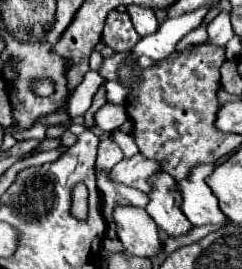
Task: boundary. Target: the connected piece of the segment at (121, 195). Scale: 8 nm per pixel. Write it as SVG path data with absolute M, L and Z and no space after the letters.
M96 173L96 185L102 195L102 213L106 219L106 235L111 239L117 237L116 227L112 215L116 205L132 205L132 207L146 207L148 197L140 193L138 189L132 189L128 185L120 185L118 181L112 181L110 177L104 177L104 173Z

